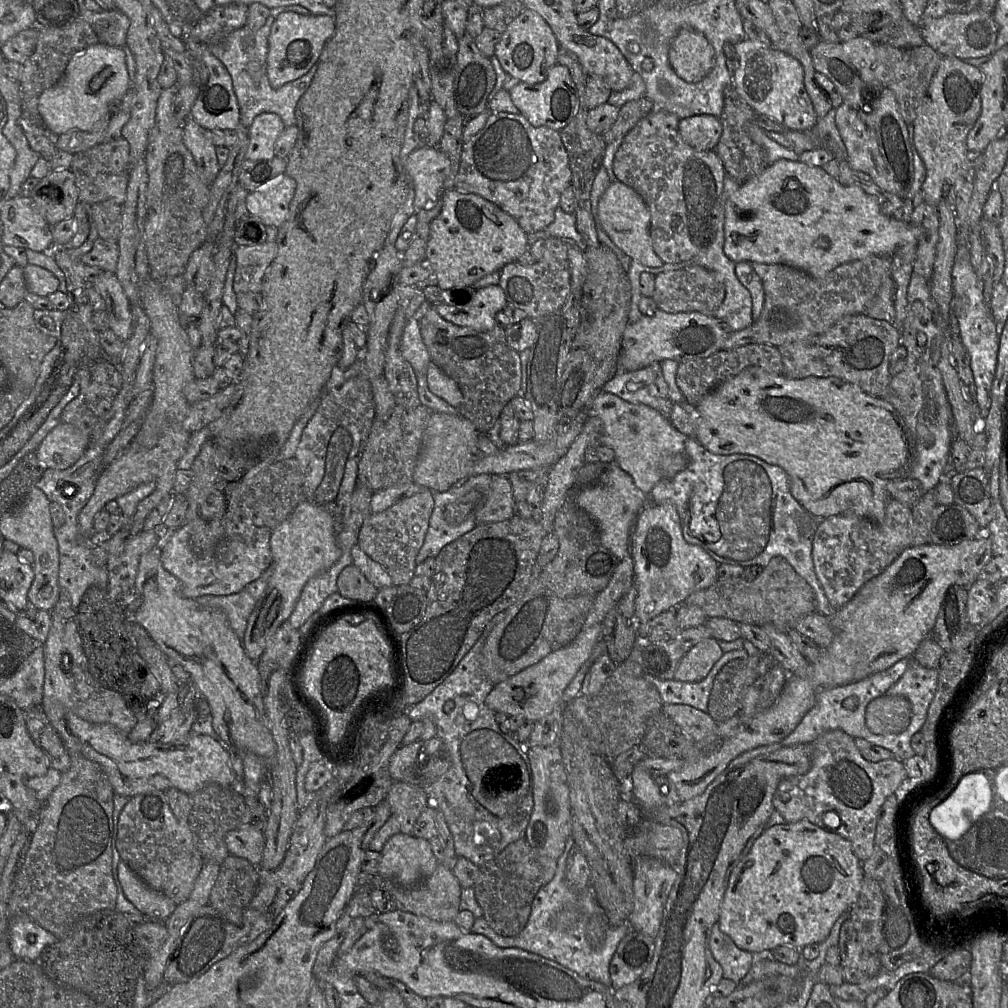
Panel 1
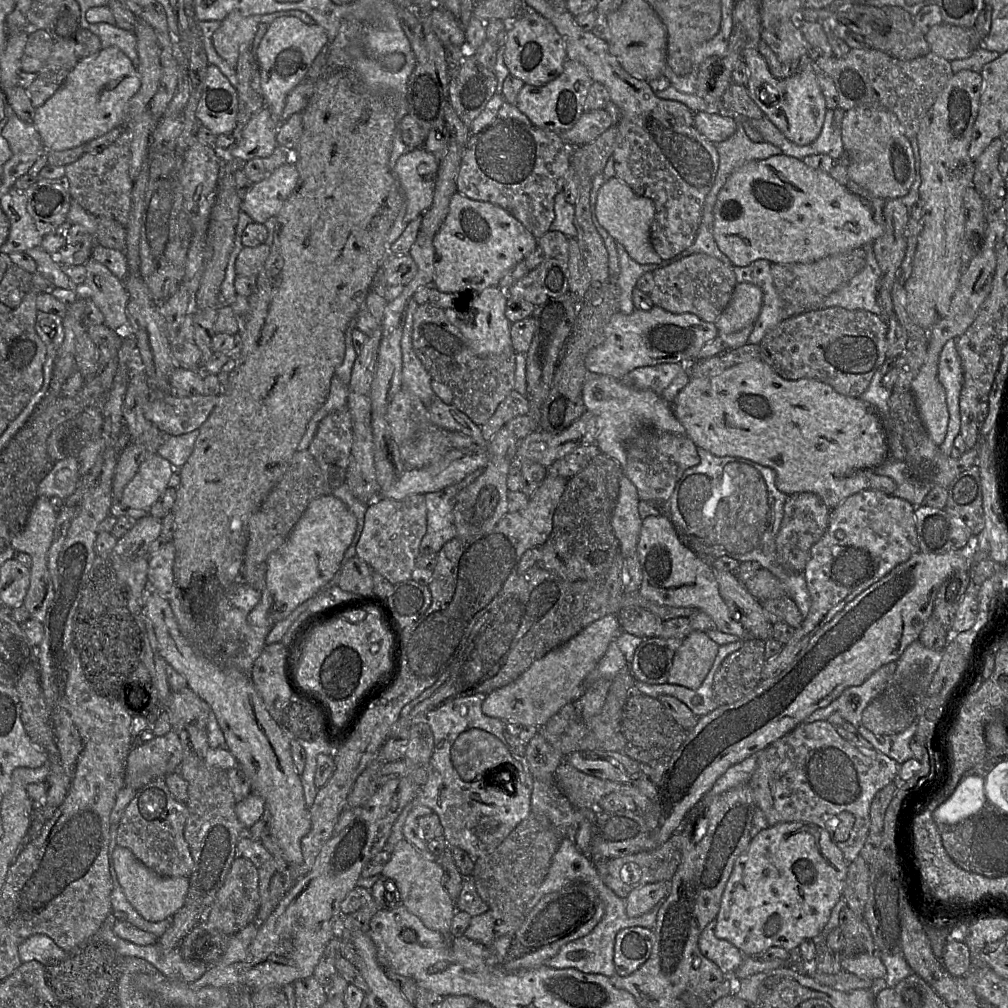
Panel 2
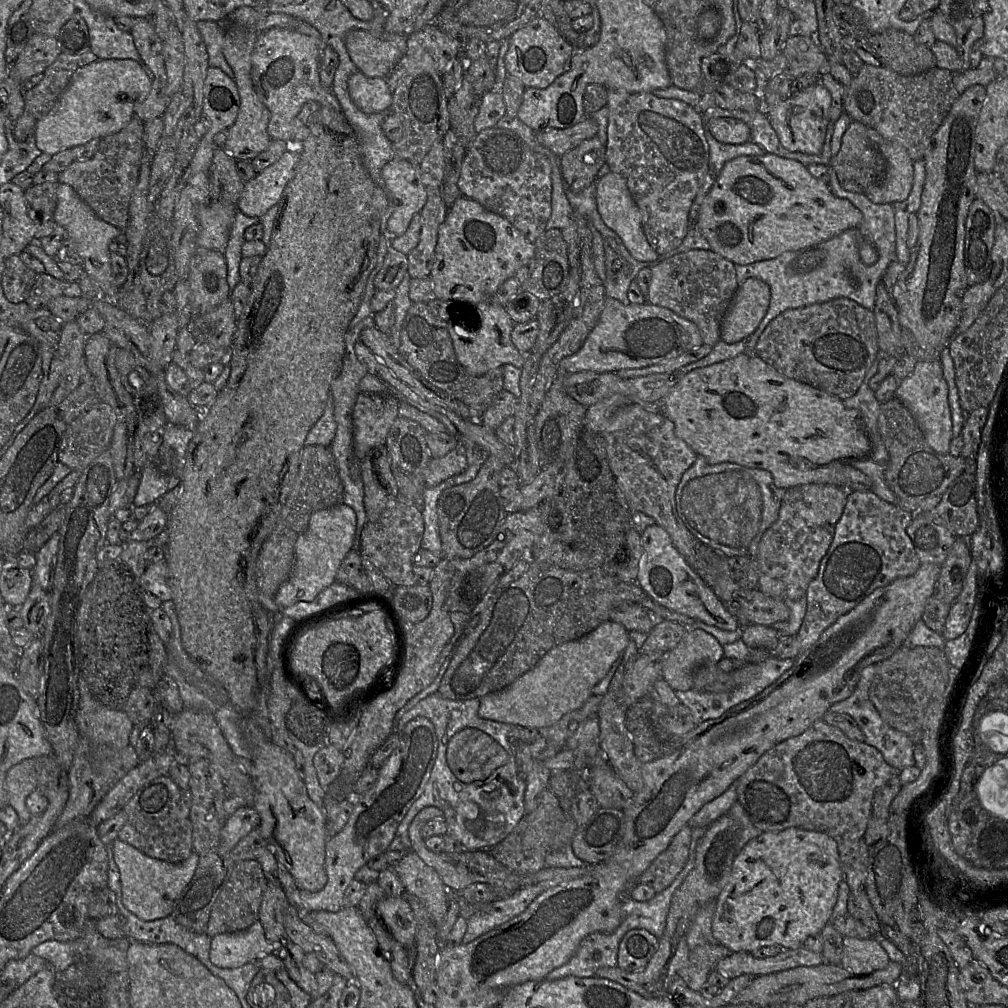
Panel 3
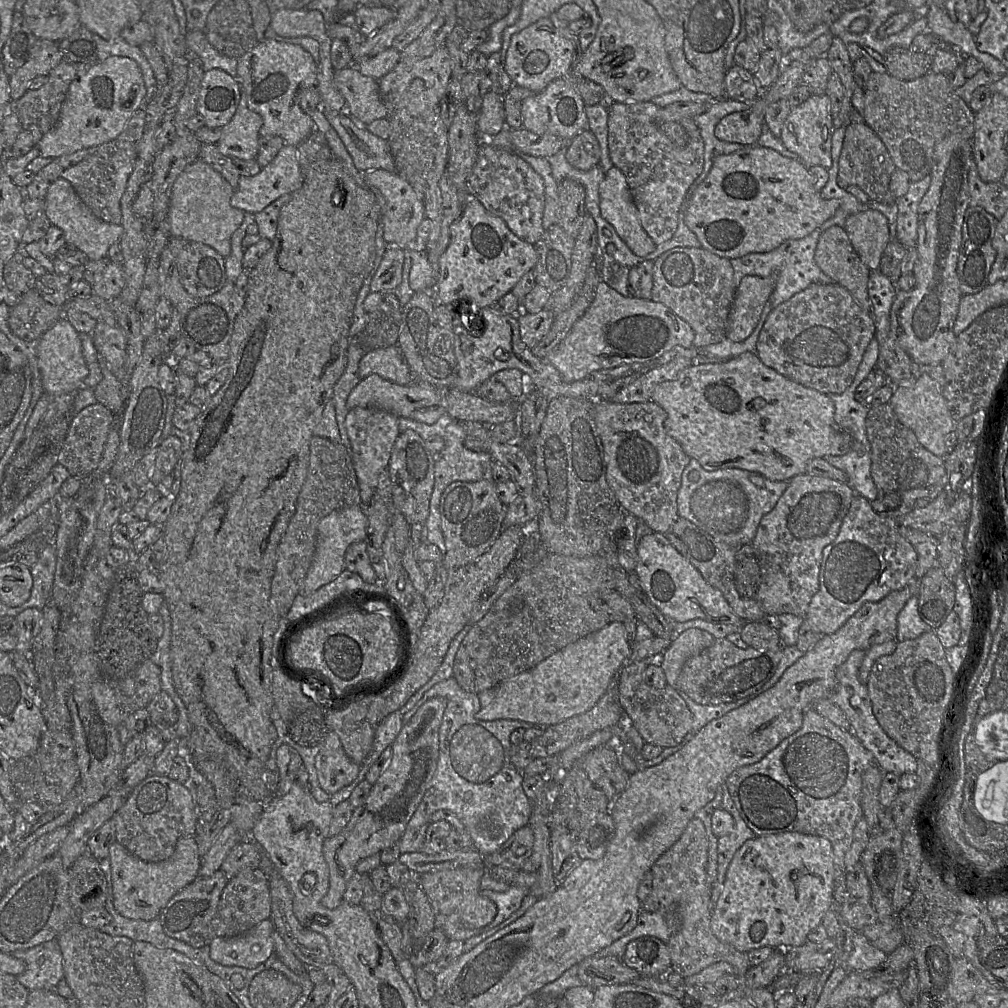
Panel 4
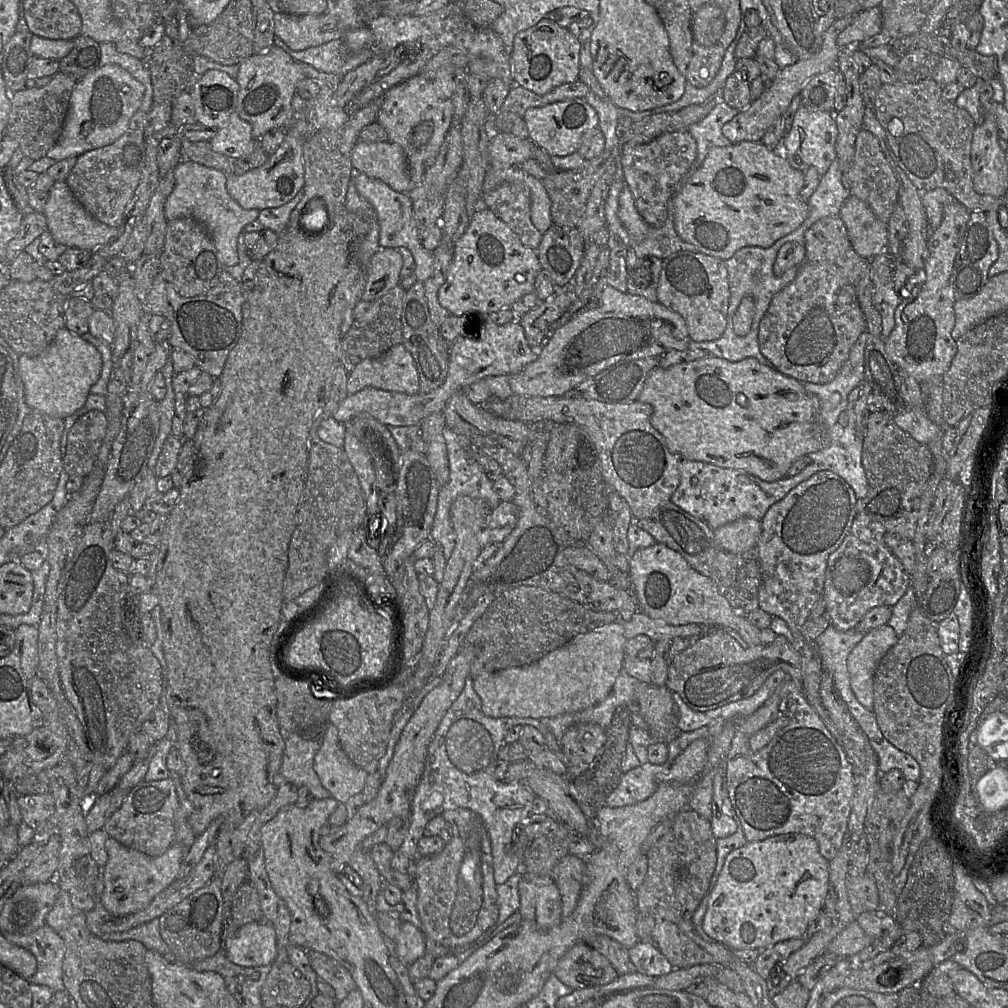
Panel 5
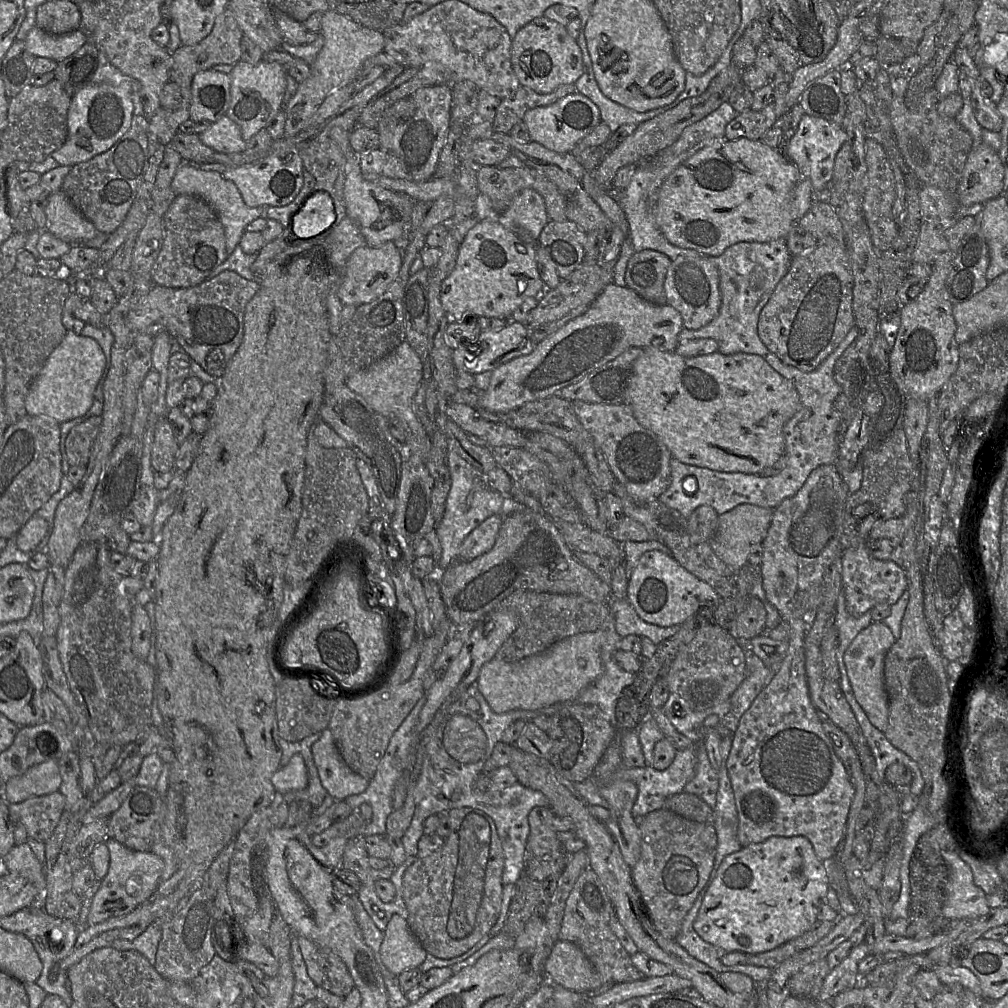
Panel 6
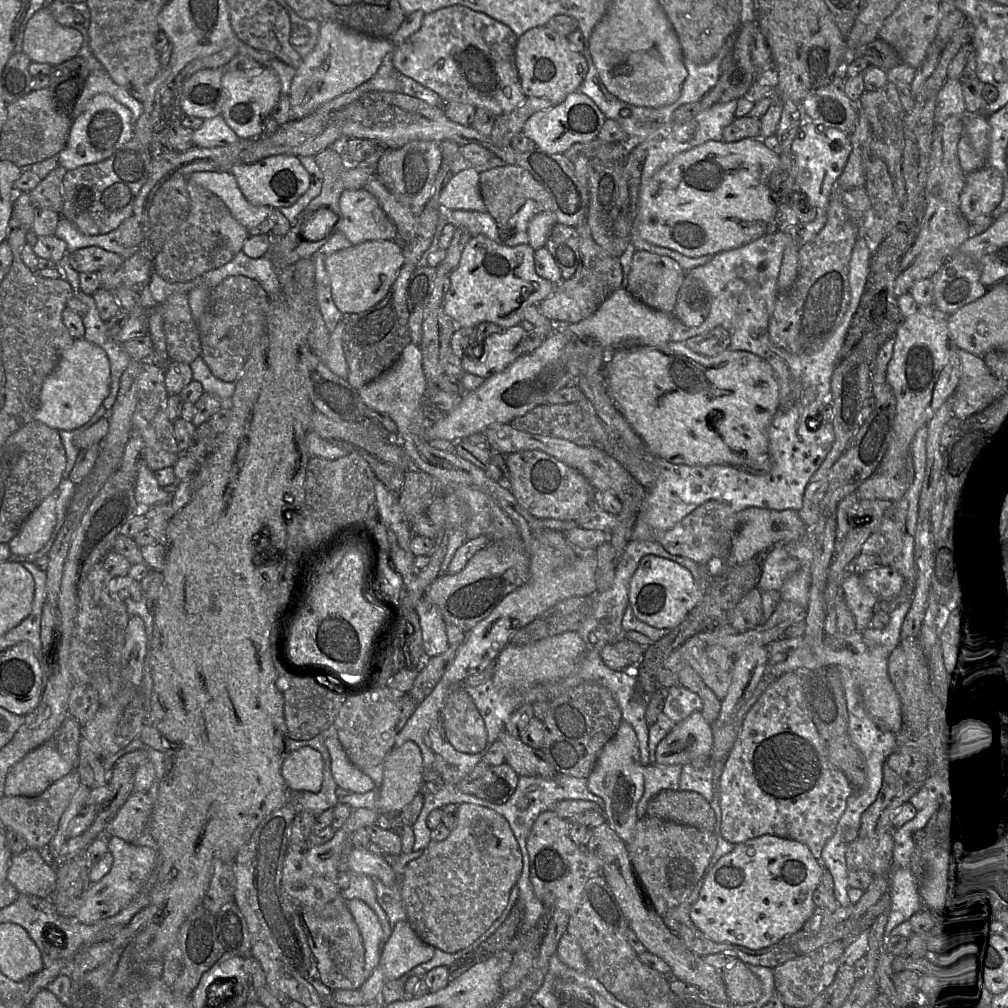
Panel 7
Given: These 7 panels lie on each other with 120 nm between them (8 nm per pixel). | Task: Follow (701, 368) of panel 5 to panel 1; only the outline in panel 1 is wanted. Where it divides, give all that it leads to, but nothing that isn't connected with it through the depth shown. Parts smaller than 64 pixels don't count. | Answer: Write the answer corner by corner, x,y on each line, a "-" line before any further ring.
750,366
738,375
726,380
707,394
696,405
699,412
695,439
704,448
718,455
744,454
755,456
764,462
781,467
789,477
790,493
797,502
813,517
823,520
830,516
841,514
854,514
876,522
883,520
885,509
890,498
887,485
892,480
902,480
910,476
911,469
906,469
908,450
902,434
902,427
907,427
898,412
887,400
871,396
857,386
837,377
815,377
804,379
790,379
784,375
775,375
766,372
760,367

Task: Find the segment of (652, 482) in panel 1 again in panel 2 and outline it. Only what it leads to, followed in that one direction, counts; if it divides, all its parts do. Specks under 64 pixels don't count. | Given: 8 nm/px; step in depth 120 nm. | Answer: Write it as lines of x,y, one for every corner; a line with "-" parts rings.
588,373
582,398
586,409
597,418
597,437
594,444
602,453
616,460
622,469
626,465
628,445
645,429
686,435
684,426
674,416
669,403
652,390
632,389
611,376

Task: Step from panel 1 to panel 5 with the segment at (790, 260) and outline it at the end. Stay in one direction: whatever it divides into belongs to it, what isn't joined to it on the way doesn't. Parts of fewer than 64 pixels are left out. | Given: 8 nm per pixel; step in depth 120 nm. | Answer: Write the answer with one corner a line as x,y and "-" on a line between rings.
743,141
714,147
671,199
675,230
683,241
694,245
697,252
723,261
744,247
769,248
806,220
808,203
800,198
803,185
804,172
793,168
781,151
772,150
763,142

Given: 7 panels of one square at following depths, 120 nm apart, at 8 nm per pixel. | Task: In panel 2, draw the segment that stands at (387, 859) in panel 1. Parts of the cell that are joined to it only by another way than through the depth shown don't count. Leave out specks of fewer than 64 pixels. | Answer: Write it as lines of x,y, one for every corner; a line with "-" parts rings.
403,839
396,844
380,875
394,881
402,904
409,912
417,916
428,929
439,932
450,941
452,919
457,910
444,888
443,868
437,860
427,859
420,850

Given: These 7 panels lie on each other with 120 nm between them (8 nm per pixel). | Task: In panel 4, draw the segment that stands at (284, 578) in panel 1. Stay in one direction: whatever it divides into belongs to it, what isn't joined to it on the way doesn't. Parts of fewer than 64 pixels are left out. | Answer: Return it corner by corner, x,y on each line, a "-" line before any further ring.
359,506
337,511
322,518
317,528
316,550
299,594
309,595
334,580
345,569
345,553
350,544
366,537
368,518

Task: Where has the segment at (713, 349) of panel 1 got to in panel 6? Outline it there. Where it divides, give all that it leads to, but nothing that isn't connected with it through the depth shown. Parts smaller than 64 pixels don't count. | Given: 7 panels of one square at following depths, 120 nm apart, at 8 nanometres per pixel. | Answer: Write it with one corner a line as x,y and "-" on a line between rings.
608,284
597,299
580,317
568,322
545,338
526,356
515,358
492,372
489,387
480,392
478,407
491,413
507,413
526,403
556,395
563,388
575,384
594,370
602,367
631,348
654,346
660,351
673,352
679,345
678,336
684,328
681,314
673,307
657,305
641,298
633,290

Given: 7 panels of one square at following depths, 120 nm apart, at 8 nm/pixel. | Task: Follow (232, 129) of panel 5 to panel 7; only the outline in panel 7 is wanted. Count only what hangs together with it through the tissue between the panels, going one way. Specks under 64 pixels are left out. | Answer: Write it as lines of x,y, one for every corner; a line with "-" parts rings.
222,115
213,118
205,119
202,126
193,132
193,145
201,148
222,147
229,144
236,143
240,138
234,131
226,124

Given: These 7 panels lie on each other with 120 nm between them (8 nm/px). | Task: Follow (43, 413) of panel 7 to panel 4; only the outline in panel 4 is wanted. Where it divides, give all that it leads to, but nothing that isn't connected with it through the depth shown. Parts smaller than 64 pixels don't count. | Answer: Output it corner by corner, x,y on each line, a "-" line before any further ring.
62,317
42,335
37,347
37,359
45,392
51,394
75,393
83,387
83,381
89,370
83,356
79,333
65,317

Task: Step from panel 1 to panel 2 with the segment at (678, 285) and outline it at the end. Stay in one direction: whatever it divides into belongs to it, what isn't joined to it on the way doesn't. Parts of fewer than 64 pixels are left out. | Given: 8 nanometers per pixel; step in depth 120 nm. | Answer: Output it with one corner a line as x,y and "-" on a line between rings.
703,253
693,254
652,272
654,286
648,294
655,306
673,314
692,313
715,323
730,302
736,285
732,268

